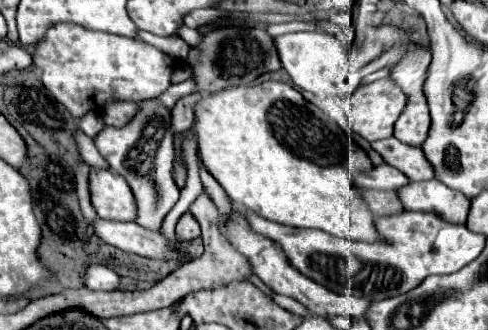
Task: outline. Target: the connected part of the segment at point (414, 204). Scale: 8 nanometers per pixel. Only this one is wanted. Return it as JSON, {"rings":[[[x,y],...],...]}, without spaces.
{"rings":[[[437,179],[429,181],[409,181],[401,191],[397,191],[401,203],[405,203],[405,211],[429,211],[437,213],[441,219],[449,223],[465,223],[469,213],[469,199]]]}

